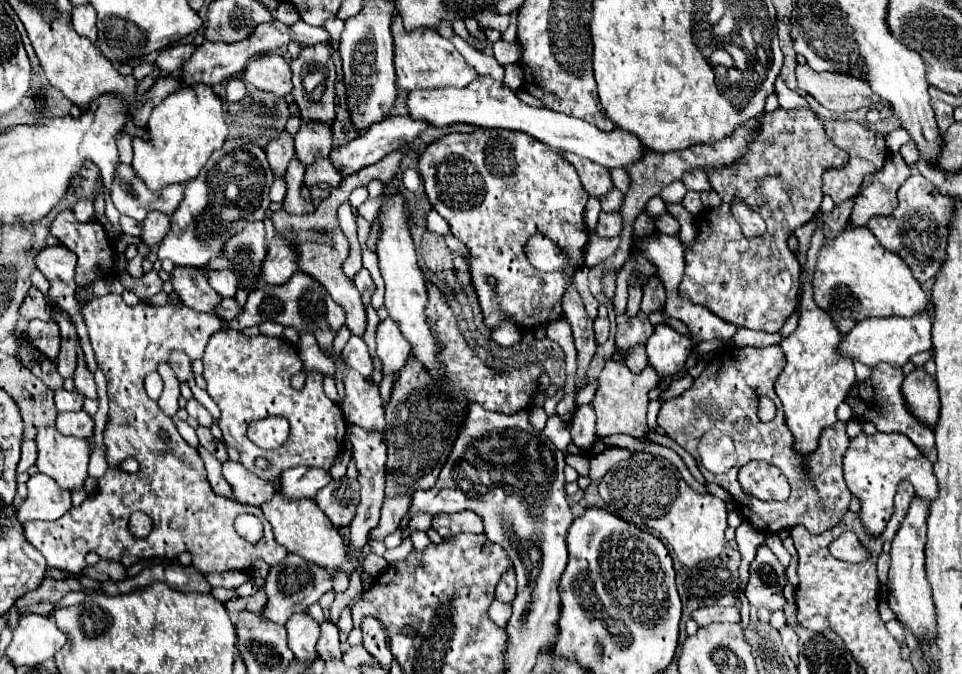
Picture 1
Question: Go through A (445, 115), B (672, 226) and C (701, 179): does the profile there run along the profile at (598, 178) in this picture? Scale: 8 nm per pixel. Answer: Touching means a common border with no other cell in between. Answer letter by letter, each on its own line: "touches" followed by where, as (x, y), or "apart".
A: touches (603, 165)
B: apart
C: apart

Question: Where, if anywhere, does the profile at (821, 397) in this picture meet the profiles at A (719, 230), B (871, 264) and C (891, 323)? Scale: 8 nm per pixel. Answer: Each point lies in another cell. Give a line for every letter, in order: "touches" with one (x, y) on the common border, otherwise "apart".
A: touches (799, 297)
B: touches (818, 305)
C: touches (842, 354)

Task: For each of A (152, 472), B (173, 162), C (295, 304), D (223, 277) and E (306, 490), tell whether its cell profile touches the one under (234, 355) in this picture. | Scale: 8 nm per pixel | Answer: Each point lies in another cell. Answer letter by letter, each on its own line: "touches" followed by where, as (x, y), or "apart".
A: touches (208, 340)
B: apart
C: touches (232, 328)
D: apart
E: touches (303, 466)

